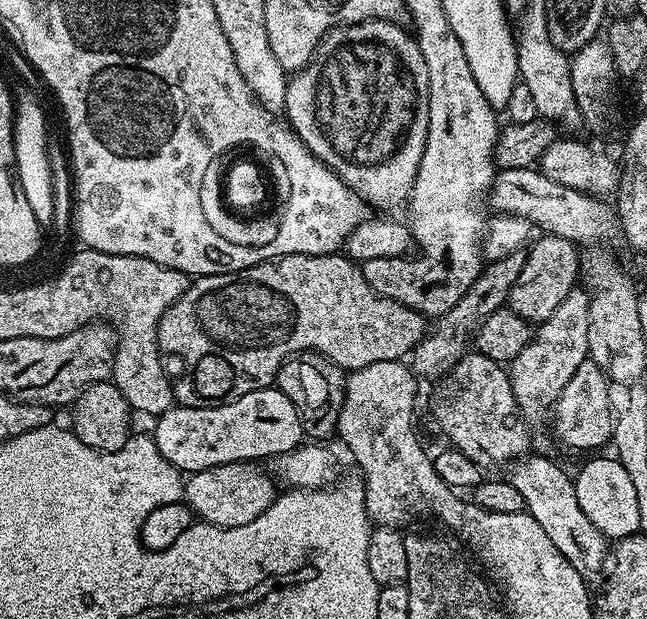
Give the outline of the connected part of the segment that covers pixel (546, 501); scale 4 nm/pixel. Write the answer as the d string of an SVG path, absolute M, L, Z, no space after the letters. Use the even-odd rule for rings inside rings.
M529 454L515 461L515 463L511 465L511 468L512 473L507 473L506 479L512 483L514 487L518 488L518 493L522 494L524 507L528 515L535 518L538 522L538 526L542 526L542 530L546 530L550 542L554 542L554 546L558 546L558 550L562 550L566 562L570 562L574 566L574 570L578 570L578 574L583 576L585 581L592 582L592 579L594 579L600 571L600 575L605 571L605 561L607 561L610 556L610 541L608 537L602 534L602 530L598 530L598 526L594 526L594 522L590 522L590 518L586 518L586 513L582 510L582 506L578 506L575 479L573 479L571 475L567 476L548 456Z

